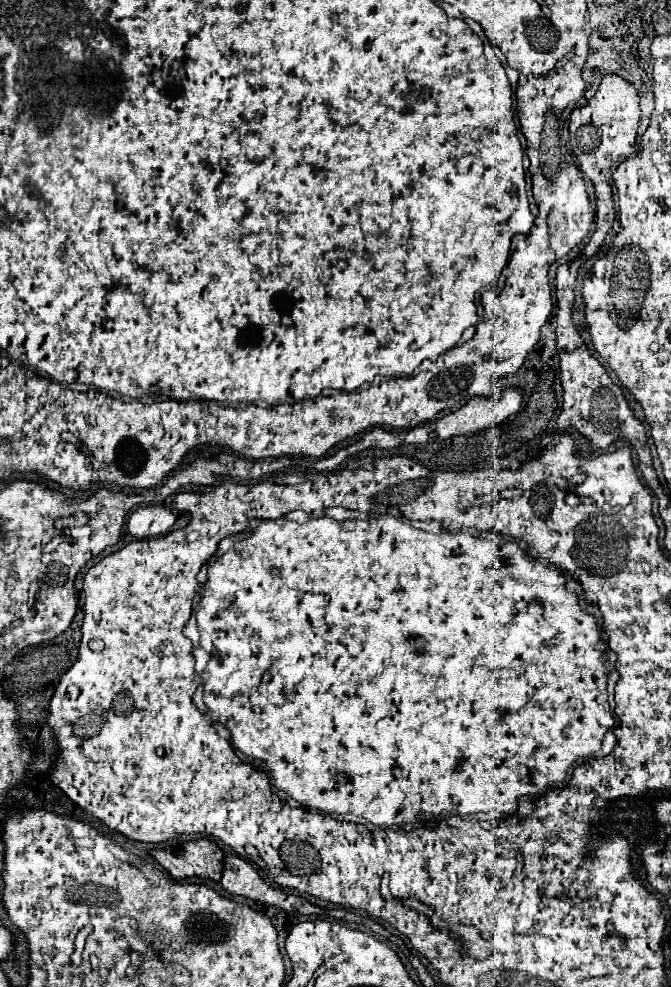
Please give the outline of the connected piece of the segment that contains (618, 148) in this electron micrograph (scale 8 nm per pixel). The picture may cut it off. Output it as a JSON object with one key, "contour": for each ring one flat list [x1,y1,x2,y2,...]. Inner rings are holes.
{"contour":[[605,75,601,79,601,85,597,89,597,93,593,95,593,99,585,105,585,107,579,107,571,113,569,117,569,133,571,133,571,149,579,161,579,167,581,171,585,173,585,177,589,177,593,181,593,187,595,187,595,195,597,195,597,209,595,209,595,215,597,215,596,230,593,235,597,235,601,240,601,247,606,236,611,231,611,225,615,221,615,209,613,209,613,191,611,191,611,171,631,153,637,151,635,147,635,141,637,141,637,127,639,127,639,119,641,119,641,111,639,111,639,95,637,95,637,89,627,83,625,79,621,79,619,75]]}

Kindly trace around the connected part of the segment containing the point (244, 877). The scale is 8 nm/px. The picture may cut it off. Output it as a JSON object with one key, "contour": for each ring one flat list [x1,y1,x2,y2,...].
{"contour":[[227,853,223,859,221,887,233,895,243,895,259,903,275,905,285,911,293,911,293,905,300,899,265,883,251,863,233,853]]}

